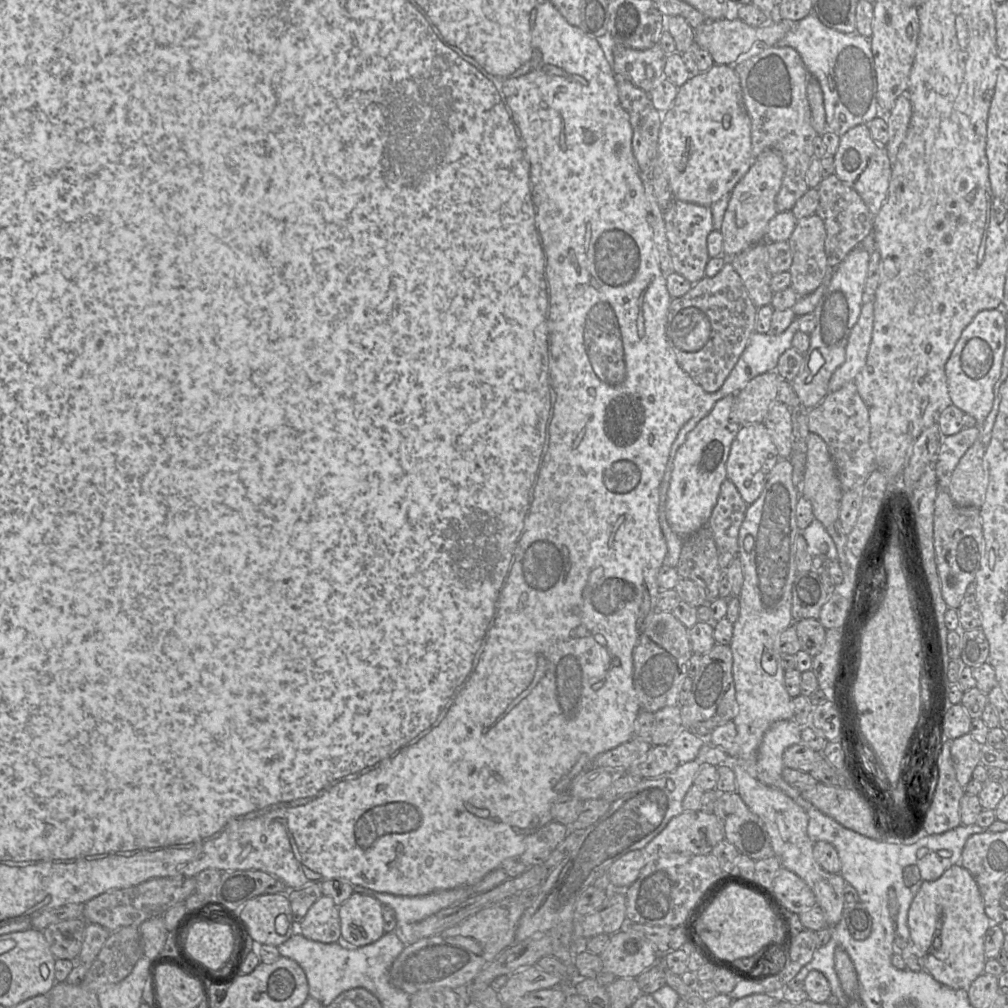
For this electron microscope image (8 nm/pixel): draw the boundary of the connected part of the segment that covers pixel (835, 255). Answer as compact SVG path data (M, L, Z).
M835 174L823 178L816 187L819 193L817 214L826 229L825 253L830 268L836 267L871 232L874 216L863 199L850 185L841 181Z

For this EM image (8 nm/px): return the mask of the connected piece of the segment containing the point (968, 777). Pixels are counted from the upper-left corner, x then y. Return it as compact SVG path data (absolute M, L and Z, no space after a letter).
M970 733L952 742L951 758L961 787L966 787L972 780L973 770L980 764L981 746Z

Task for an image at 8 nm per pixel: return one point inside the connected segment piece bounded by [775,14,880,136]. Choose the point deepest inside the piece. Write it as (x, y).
(843, 64)

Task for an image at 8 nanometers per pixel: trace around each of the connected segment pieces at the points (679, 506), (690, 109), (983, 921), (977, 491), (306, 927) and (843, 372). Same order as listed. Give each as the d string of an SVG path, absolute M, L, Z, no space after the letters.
M734 394L718 400L711 411L687 434L674 456L665 515L672 530L680 537L688 538L707 525L717 503L721 484L727 479L726 462L732 441L741 427L730 420L734 400Z
M714 64L704 72L693 73L686 83L678 87L677 95L672 106L662 114L662 123L658 136L657 165L665 173L673 197L680 201L710 207L715 202L718 202L725 194L731 193L756 160L752 153L751 121L743 105L740 80L734 66L728 64Z
M959 863L946 870L940 878L926 881L913 898L907 924L912 944L923 958L923 968L938 982L967 990L984 972L986 957L984 939L993 924L985 913L979 887Z
M978 437L955 467L947 490L956 505L977 508L983 505L988 486L986 448Z
M321 896L298 923L298 933L321 943L335 943L341 938L339 906L329 896Z
M865 299L859 319L853 327L847 346L845 361L832 374L828 390L834 392L855 379L866 363L873 331L874 302Z

